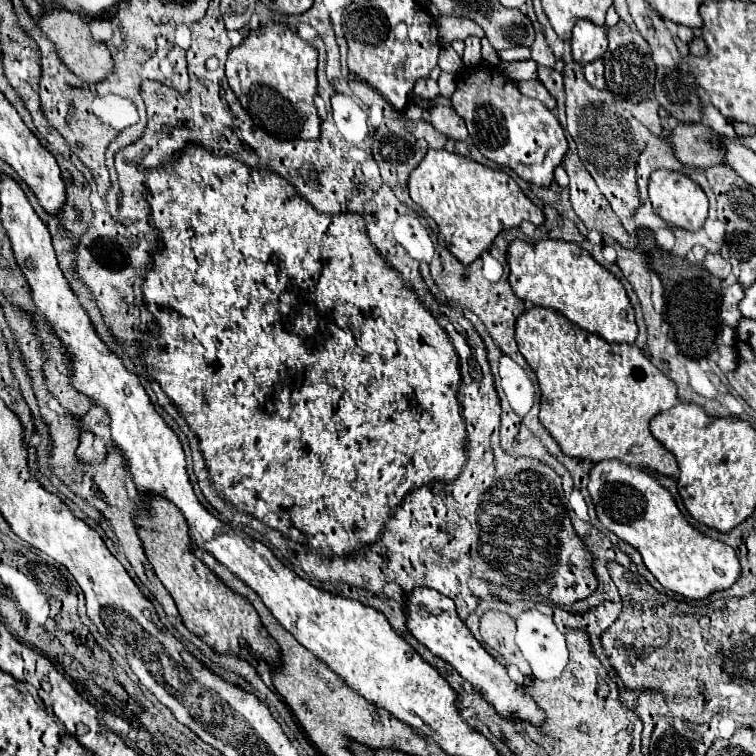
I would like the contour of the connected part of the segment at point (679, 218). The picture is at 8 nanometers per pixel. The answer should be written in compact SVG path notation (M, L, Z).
M655 170L649 178L649 198L655 208L655 212L669 224L681 226L685 230L699 230L707 218L707 196L701 190L701 186L691 180L687 174L671 172L671 170Z

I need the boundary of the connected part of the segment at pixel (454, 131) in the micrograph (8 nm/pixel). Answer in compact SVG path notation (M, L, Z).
M433 106L429 110L429 122L443 132L445 136L453 138L453 140L465 140L467 138L467 128L463 118L451 108L451 106Z

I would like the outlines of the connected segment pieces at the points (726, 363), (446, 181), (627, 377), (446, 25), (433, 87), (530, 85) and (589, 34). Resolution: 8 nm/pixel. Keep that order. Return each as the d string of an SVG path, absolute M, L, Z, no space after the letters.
M719 346L719 354L721 354L721 358L717 362L719 368L725 374L733 372L737 368L737 352L735 352L735 348L731 348L731 346Z
M431 148L425 154L409 176L409 194L437 222L449 252L465 266L489 250L501 230L519 226L523 220L541 226L545 220L543 212L521 192L509 174L447 150Z
M539 306L519 316L515 338L539 378L539 420L567 456L593 462L615 458L665 476L679 474L675 456L649 430L653 416L679 402L677 386L635 344L609 344L597 334L571 326L561 312Z
M441 16L437 20L439 24L439 38L441 42L449 44L453 40L465 40L467 36L477 36L477 38L485 38L483 28L469 20L469 18L459 18L459 16Z
M423 78L423 80L417 80L417 82L415 82L413 94L415 94L417 98L431 100L431 98L439 96L439 86L437 86L437 82L431 80L431 78Z
M539 80L519 82L519 90L521 90L525 96L531 96L531 98L537 98L539 102L543 102L549 110L553 110L553 108L555 108L555 98L547 92L547 88L545 88Z
M579 20L573 28L573 58L581 64L593 62L607 52L607 30L605 26L593 24L591 20Z

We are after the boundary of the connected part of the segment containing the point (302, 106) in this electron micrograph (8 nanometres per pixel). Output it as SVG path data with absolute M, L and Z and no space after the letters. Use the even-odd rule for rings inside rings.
M267 22L251 30L237 48L229 50L225 72L241 106L267 134L283 140L319 138L321 120L313 104L313 96L317 94L317 48L287 24Z

